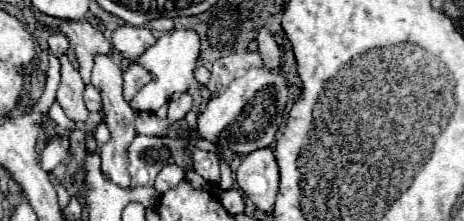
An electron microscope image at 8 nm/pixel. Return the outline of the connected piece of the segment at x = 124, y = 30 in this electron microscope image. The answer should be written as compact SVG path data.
M122 25L112 33L112 47L116 53L120 53L124 59L134 61L144 53L144 49L152 47L156 43L156 37L146 27L132 27Z

